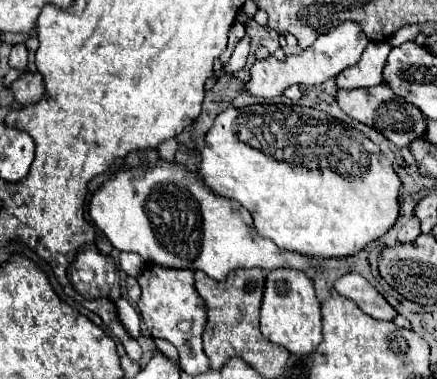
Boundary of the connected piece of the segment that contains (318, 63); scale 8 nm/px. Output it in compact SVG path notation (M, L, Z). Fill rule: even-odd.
M355 21L341 23L339 27L333 27L329 33L319 35L319 39L305 51L285 57L285 61L277 61L273 55L263 61L255 61L251 67L251 81L247 83L247 91L257 97L277 97L283 93L285 87L293 83L319 85L331 77L337 77L343 69L355 65L361 59L361 53L367 47L367 43L369 39L367 35L363 35L363 29L359 27L359 23Z

